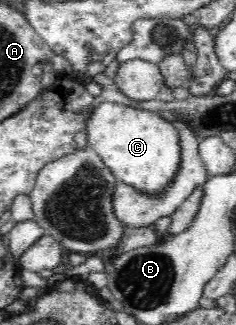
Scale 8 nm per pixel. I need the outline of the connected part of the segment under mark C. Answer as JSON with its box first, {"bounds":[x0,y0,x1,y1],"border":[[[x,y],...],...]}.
{"bounds":[85,99,179,192],"border":[[[102,99],[85,119],[85,133],[92,149],[117,180],[144,192],[157,192],[175,174],[179,160],[179,135],[174,126],[148,109],[134,108]]]}

